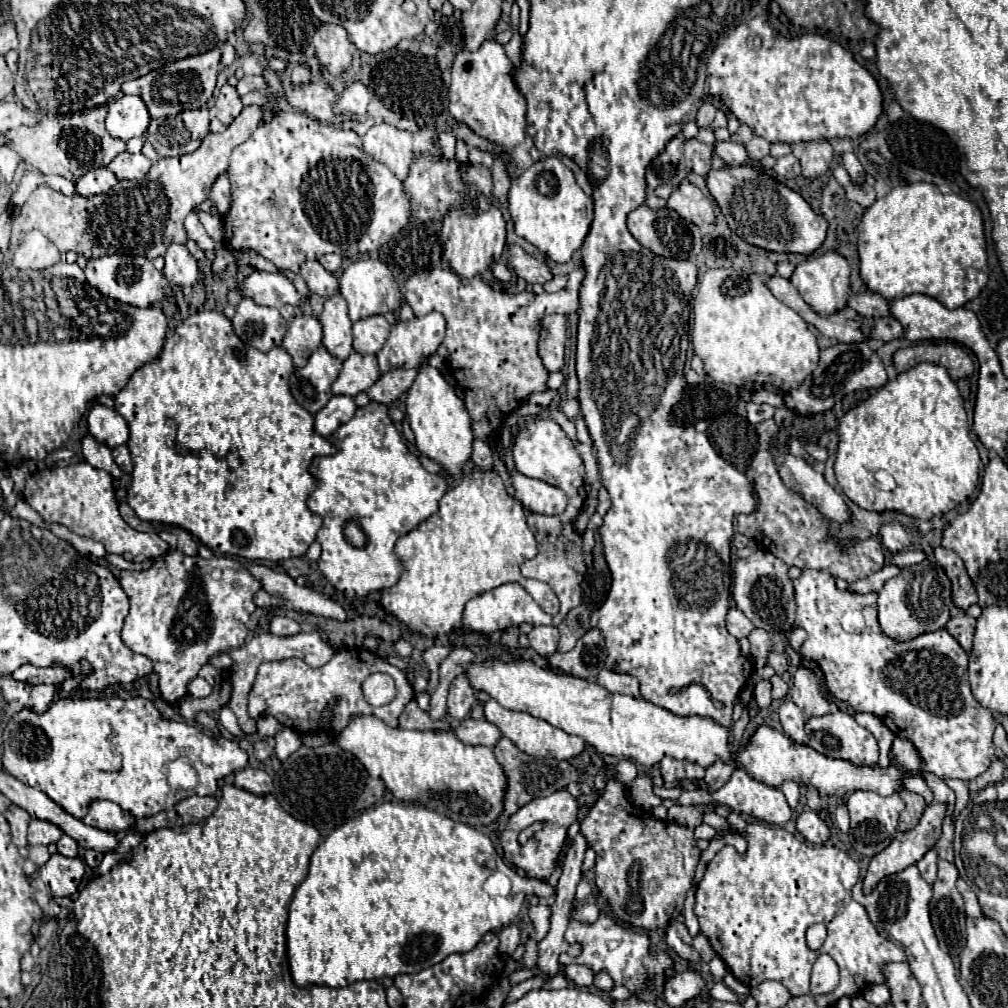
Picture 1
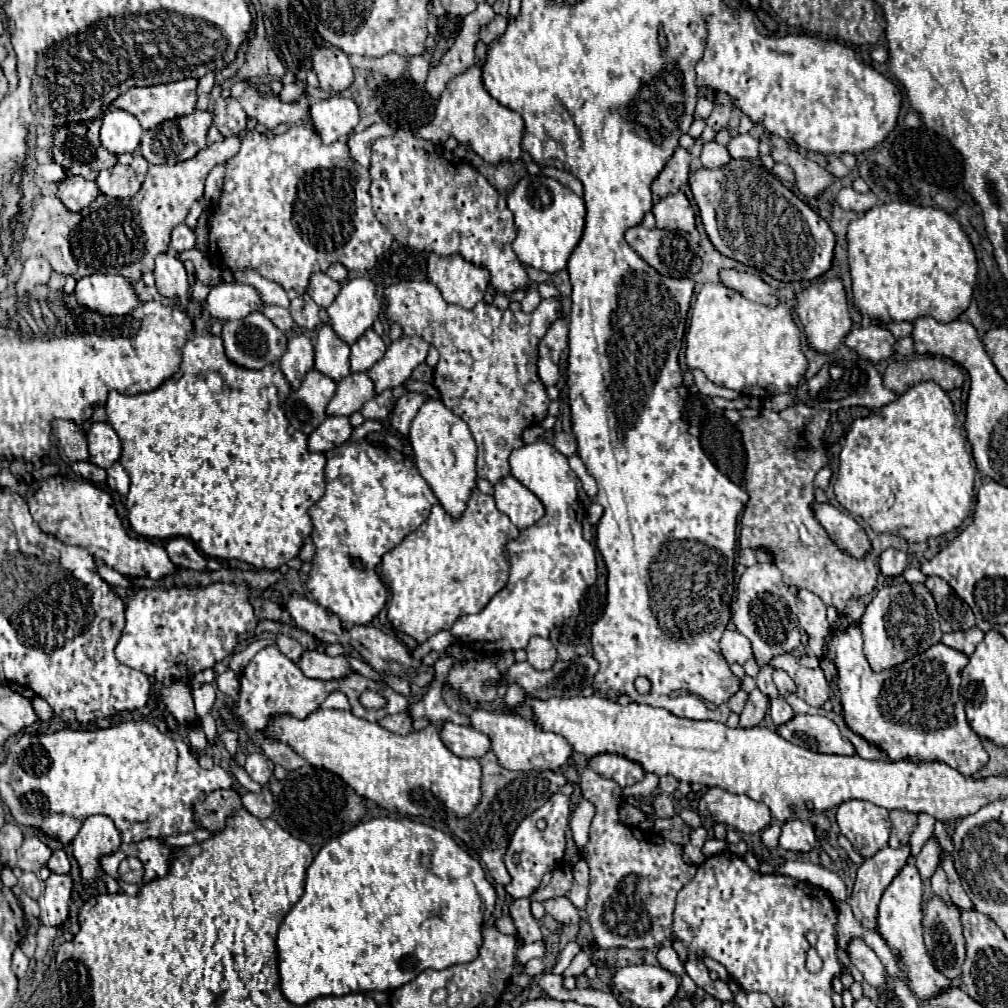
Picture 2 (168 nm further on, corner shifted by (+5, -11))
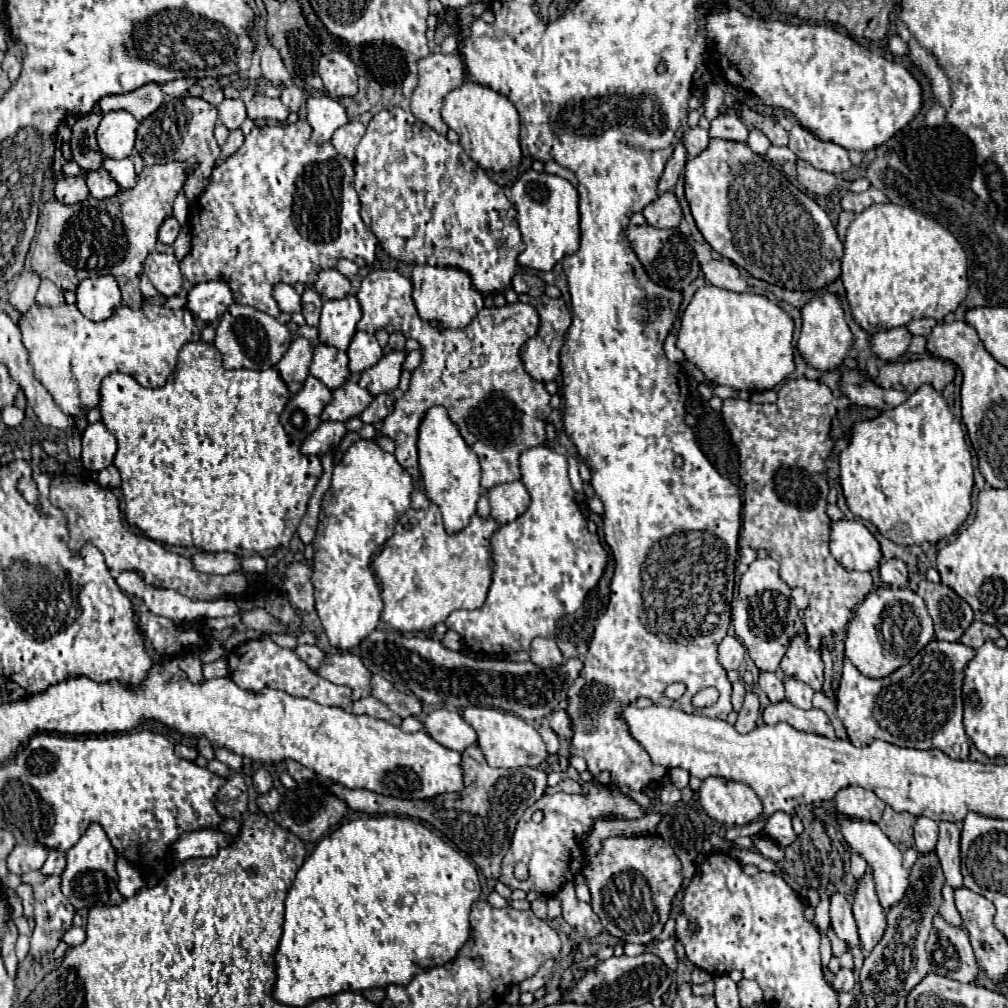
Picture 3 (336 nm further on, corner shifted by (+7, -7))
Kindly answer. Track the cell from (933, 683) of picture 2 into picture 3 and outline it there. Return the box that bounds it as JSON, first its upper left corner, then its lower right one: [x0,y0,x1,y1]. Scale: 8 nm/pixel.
[836,640,974,760]

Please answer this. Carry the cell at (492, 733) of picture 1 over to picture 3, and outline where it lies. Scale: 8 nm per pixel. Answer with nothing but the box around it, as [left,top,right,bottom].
[424,708,476,752]

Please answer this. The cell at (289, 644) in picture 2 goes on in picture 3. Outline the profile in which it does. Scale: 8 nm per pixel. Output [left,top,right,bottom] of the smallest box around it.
[296,646,326,670]

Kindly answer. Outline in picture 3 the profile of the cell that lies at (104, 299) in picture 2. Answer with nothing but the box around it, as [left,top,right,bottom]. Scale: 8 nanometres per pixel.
[78,276,122,320]

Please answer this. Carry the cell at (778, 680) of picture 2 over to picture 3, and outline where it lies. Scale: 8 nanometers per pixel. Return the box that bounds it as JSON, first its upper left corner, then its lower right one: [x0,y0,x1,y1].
[784,680,814,710]

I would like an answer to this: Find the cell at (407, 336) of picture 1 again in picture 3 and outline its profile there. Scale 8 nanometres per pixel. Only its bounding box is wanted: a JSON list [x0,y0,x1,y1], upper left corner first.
[360,350,406,396]

